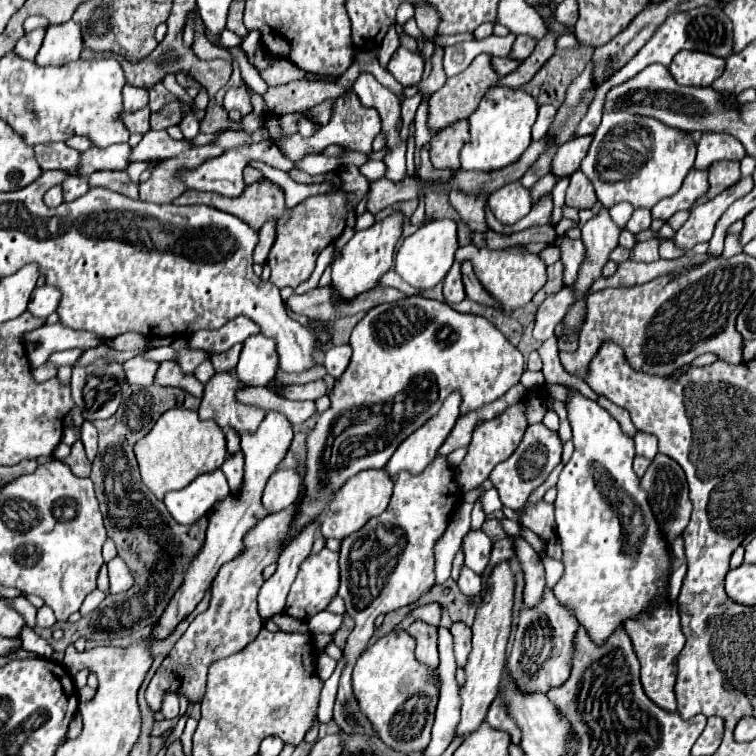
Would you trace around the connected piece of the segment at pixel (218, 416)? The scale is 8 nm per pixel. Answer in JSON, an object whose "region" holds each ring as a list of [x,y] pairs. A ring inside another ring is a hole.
{"region":[[[234,372],[216,374],[204,388],[202,404],[198,408],[200,420],[214,420],[222,430],[232,428],[238,434],[258,430],[264,420],[264,412],[260,408],[236,402],[234,394],[240,386],[242,382]]]}

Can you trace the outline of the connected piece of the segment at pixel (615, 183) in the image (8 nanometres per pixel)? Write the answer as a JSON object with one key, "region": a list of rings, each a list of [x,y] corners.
{"region":[[[608,112],[594,132],[592,146],[582,160],[580,170],[594,184],[596,198],[604,208],[630,202],[634,210],[652,210],[662,198],[674,196],[696,158],[694,142],[676,128],[664,126],[654,118]]]}

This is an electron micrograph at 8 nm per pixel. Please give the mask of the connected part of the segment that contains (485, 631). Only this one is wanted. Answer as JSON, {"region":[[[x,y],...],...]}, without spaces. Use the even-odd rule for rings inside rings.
{"region":[[[500,562],[490,578],[488,578],[488,592],[480,602],[480,610],[476,612],[476,620],[472,624],[472,652],[464,666],[466,682],[460,686],[460,700],[462,700],[462,716],[456,726],[454,736],[470,736],[476,726],[484,722],[488,706],[498,694],[498,686],[502,680],[502,670],[506,664],[506,642],[510,636],[512,626],[512,600],[514,600],[514,576],[508,568],[508,562]]]}

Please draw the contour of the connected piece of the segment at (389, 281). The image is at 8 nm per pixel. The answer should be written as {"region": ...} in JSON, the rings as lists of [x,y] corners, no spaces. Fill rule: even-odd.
{"region":[[[391,269],[389,270],[379,281],[379,285],[395,287],[405,293],[407,296],[414,296],[421,293],[421,290],[410,286],[404,282],[396,272]]]}

